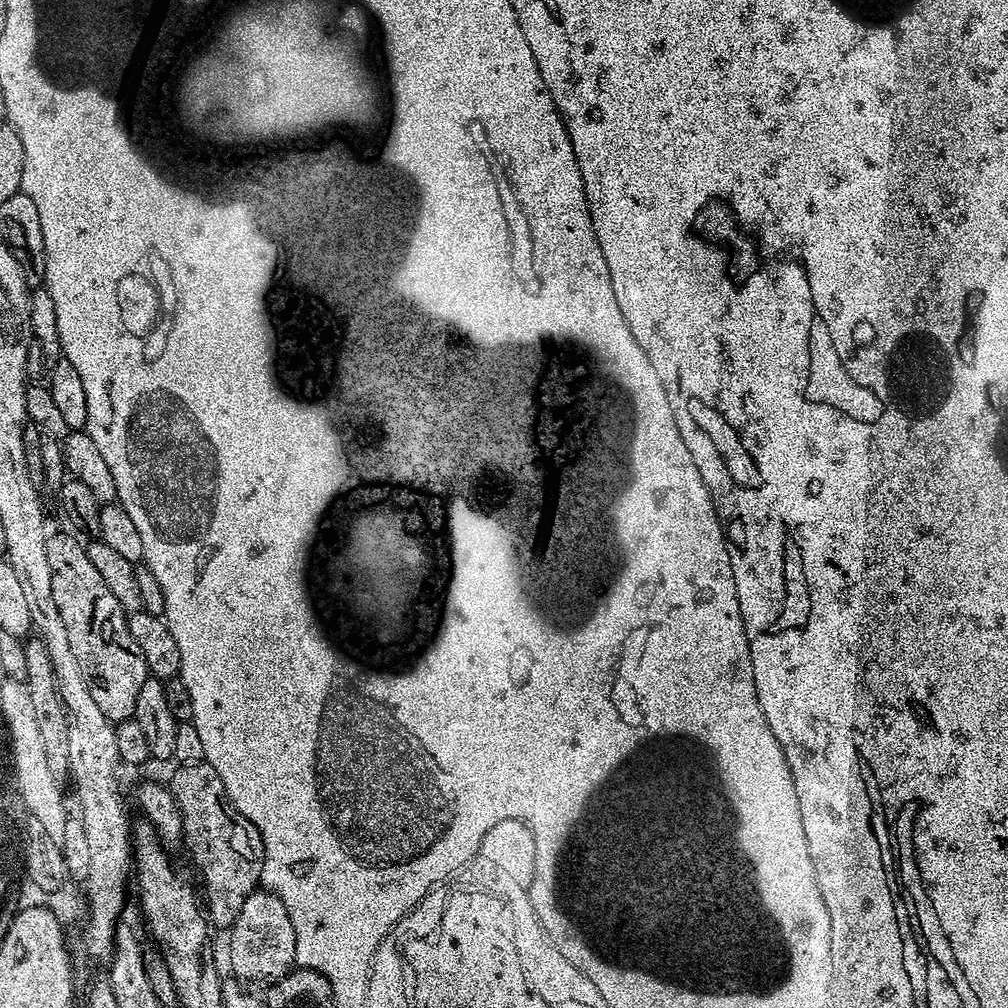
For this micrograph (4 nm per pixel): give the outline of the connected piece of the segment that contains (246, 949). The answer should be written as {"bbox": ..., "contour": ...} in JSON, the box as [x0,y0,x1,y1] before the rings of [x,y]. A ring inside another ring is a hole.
{"bbox":[228,890,296,982],"contour":[[[257,890],[242,902],[242,910],[238,910],[238,918],[234,918],[228,936],[228,964],[232,967],[231,975],[241,982],[271,982],[281,980],[293,971],[296,964],[294,950],[294,926],[290,926],[290,914],[286,914],[286,906],[275,894],[267,890]]]}

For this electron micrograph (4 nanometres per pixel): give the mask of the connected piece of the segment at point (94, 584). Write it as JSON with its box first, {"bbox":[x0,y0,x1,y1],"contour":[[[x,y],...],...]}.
{"bbox":[46,532,150,725],"contour":[[[68,532],[51,533],[46,542],[46,558],[50,561],[50,586],[54,590],[54,606],[66,625],[66,639],[74,649],[74,658],[86,678],[98,710],[106,714],[113,725],[131,720],[136,715],[138,690],[150,678],[146,658],[138,650],[138,642],[130,638],[128,616],[114,598],[114,593],[102,582],[102,574],[90,562],[87,547],[80,544],[79,535]]]}

